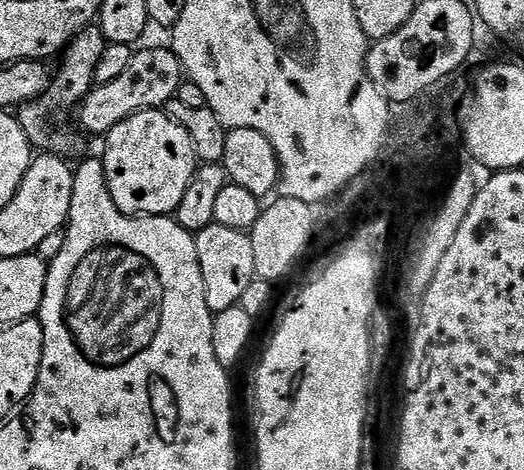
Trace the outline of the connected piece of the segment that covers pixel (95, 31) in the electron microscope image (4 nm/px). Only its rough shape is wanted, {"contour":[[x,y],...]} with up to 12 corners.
{"contour":[[84,29],[62,53],[47,92],[18,109],[36,149],[64,158],[84,137],[51,116],[78,109],[96,87],[108,43]]}

